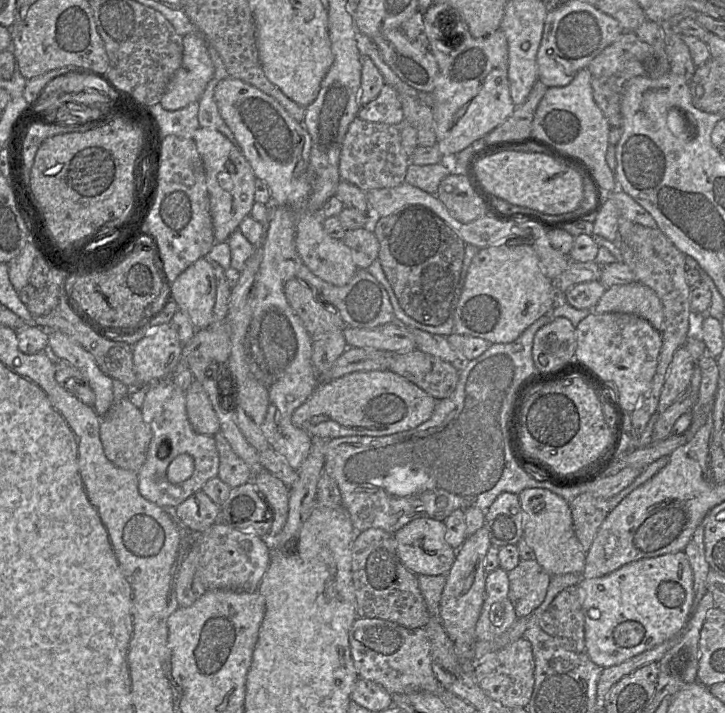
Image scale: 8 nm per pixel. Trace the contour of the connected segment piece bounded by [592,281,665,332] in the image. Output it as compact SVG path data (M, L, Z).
M634 281L607 288L592 309L592 313L625 313L646 319L659 332L664 331L665 316L662 303L654 290Z

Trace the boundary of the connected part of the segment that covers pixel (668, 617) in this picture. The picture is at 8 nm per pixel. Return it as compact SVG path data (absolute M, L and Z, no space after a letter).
M684 551L667 553L657 557L642 558L636 561L632 561L604 576L592 579L581 578L578 585L582 591L585 653L589 656L592 662L601 668L608 668L611 666L619 665L631 659L632 657L643 653L644 651L656 647L668 639L678 637L684 630L689 618L694 611L693 572L688 557Z

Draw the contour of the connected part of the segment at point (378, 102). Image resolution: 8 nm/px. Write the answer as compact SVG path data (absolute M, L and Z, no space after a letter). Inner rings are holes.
M385 84L374 100L361 106L358 117L375 123L401 124L404 114L398 92L390 85Z

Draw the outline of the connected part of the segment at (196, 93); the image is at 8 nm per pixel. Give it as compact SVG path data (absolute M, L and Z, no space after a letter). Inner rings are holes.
M201 34L182 37L182 62L159 102L167 111L184 108L199 100L214 74L208 44Z

